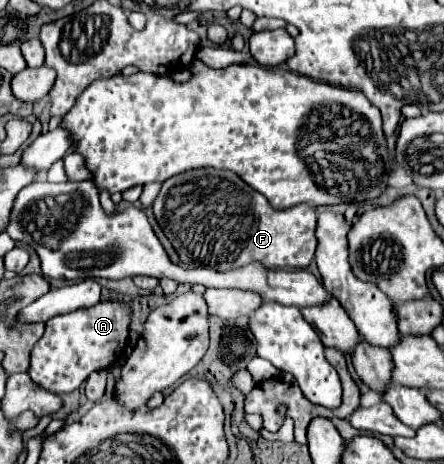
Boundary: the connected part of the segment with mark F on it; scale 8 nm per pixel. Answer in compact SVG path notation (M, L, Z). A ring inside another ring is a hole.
M193 169L167 179L153 203L153 213L163 233L179 253L181 263L189 267L209 267L215 271L231 271L253 261L269 269L305 269L315 257L317 213L309 205L293 205L289 209L273 209L265 195L251 189L233 171Z

